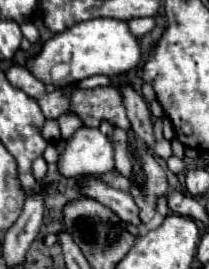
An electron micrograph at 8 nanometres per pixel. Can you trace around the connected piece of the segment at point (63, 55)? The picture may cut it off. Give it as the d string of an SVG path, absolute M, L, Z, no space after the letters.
M90 19L90 21L76 23L76 25L68 27L66 31L54 35L52 39L48 39L44 43L42 51L36 57L28 59L26 67L30 69L30 73L36 79L48 83L50 81L50 69L58 63L66 63L70 67L70 73L62 79L66 85L66 83L82 81L82 79L92 77L92 75L118 77L118 75L126 73L128 69L136 67L138 61L140 61L140 47L138 47L136 37L130 33L126 21Z

